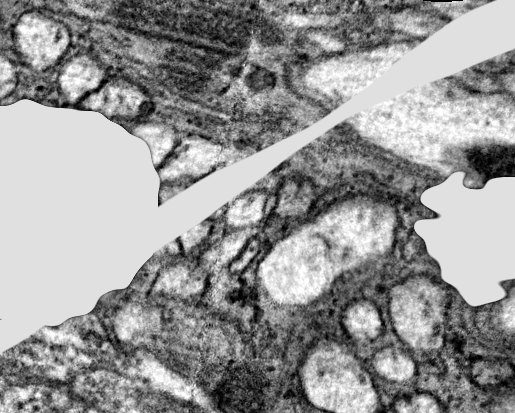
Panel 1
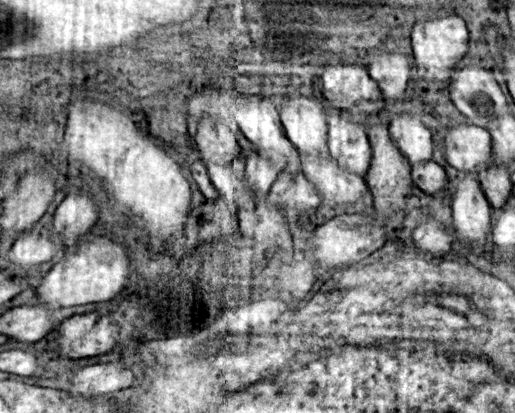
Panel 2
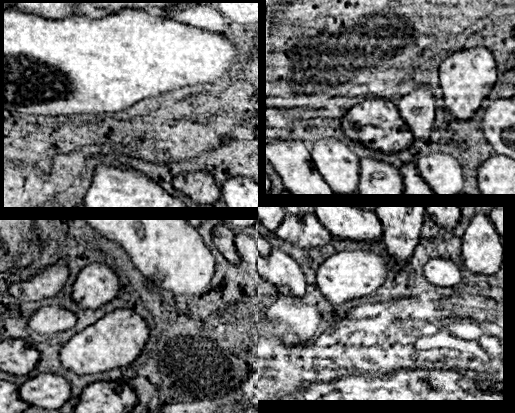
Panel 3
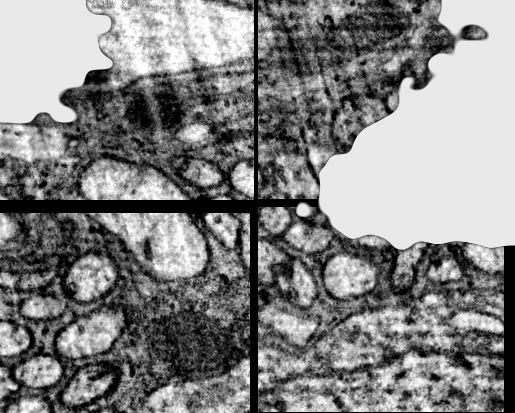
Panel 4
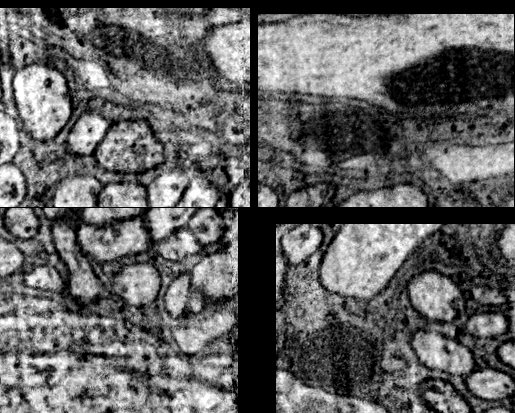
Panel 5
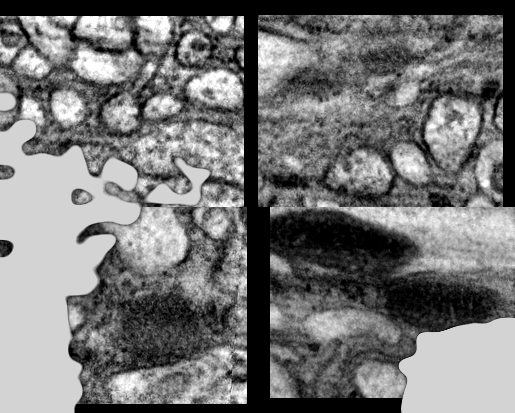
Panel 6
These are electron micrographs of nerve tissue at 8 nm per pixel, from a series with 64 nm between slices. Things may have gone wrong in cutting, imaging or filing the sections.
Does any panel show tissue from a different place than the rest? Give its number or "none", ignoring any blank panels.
none

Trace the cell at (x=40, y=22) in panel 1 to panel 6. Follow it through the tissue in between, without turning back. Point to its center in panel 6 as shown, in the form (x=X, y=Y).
(x=455, y=123)

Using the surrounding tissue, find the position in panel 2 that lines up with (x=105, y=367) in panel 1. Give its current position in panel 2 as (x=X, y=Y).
(x=315, y=318)

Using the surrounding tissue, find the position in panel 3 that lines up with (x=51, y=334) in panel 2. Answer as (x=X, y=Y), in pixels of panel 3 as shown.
(x=77, y=399)

